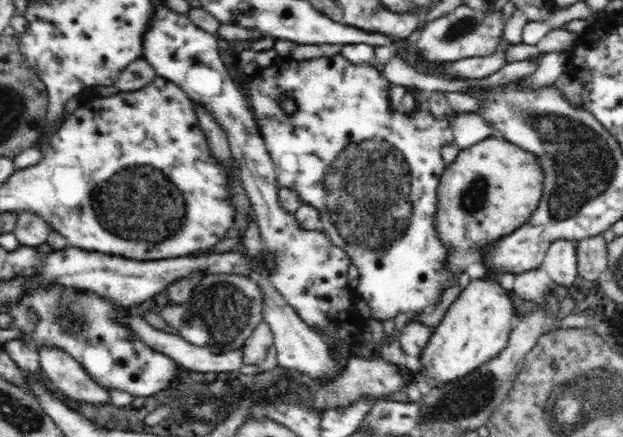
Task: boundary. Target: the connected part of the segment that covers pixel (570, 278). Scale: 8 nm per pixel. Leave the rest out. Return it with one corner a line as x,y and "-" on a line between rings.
555,240
548,247
545,258
539,266
554,283
562,286
563,291
572,285
577,275
576,247
575,241

